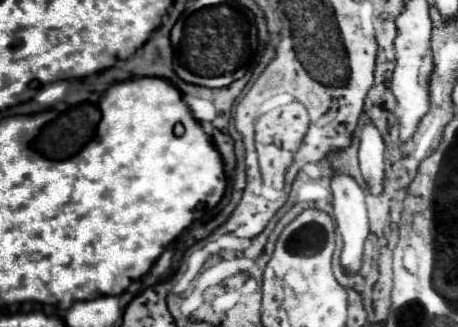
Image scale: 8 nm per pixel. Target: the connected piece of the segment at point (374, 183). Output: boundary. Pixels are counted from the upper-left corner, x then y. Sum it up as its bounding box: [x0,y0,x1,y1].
[359,125,385,195]

